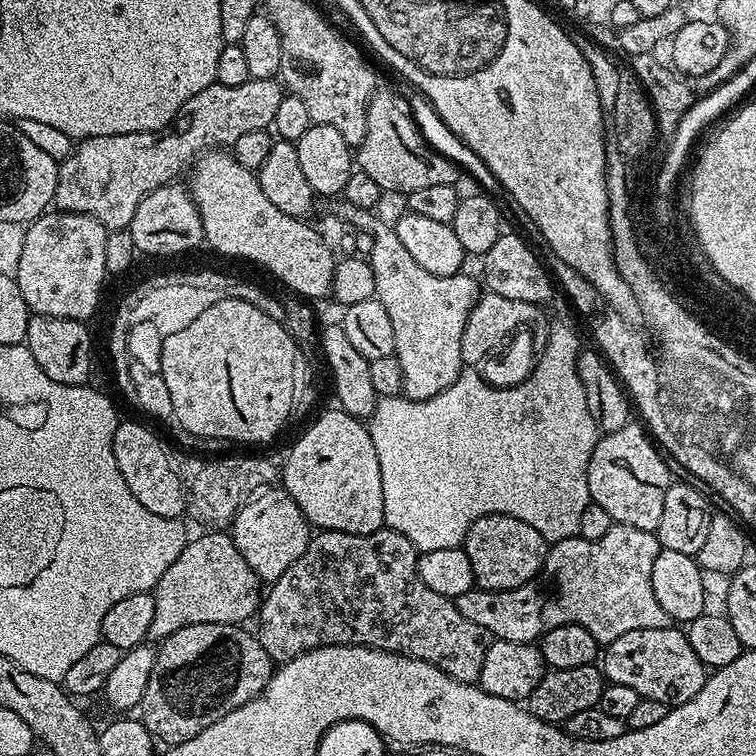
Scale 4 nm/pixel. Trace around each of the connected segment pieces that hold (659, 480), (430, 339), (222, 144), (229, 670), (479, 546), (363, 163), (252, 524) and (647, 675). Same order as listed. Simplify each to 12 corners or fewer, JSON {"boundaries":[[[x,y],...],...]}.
{"boundaries":[[[639,423],[603,433],[589,501],[655,532],[674,475]],[[332,208],[374,238],[375,299],[394,325],[403,395],[460,377],[477,277],[430,274],[373,209]],[[276,78],[215,83],[157,132],[89,136],[55,207],[127,229],[201,154],[271,129]],[[239,624],[159,641],[138,716],[161,745],[263,692],[274,661]],[[522,518],[475,520],[462,547],[475,587],[539,576],[550,544]],[[377,87],[359,171],[385,193],[461,174],[416,128],[403,95]],[[283,487],[236,511],[230,535],[261,582],[306,554],[314,532]],[[679,627],[630,630],[602,652],[605,681],[685,704],[704,663]]]}

